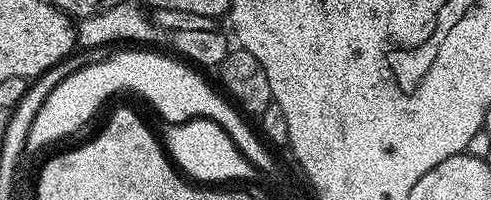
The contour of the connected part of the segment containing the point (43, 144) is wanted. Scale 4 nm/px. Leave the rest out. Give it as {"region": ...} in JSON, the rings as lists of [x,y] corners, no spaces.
{"region":[[[104,47],[102,56],[84,61],[78,68],[61,77],[51,88],[47,88],[47,93],[40,98],[39,104],[35,107],[35,113],[27,125],[17,157],[23,157],[27,165],[51,167],[61,161],[73,147],[93,145],[83,121],[87,119],[87,115],[97,111],[97,107],[105,101],[107,95],[119,89],[121,91],[125,89],[125,91],[141,93],[143,103],[151,105],[153,109],[157,109],[157,113],[163,113],[175,123],[179,123],[181,119],[191,121],[195,117],[223,123],[223,129],[227,129],[229,135],[235,137],[235,141],[255,163],[259,163],[261,167],[271,167],[276,158],[272,154],[267,154],[268,146],[258,136],[255,138],[251,134],[250,127],[242,121],[244,118],[240,110],[229,103],[228,98],[218,88],[215,90],[202,77],[204,76],[202,72],[196,71],[190,64],[174,56],[162,57],[159,53],[146,53],[143,49],[146,48]]]}

